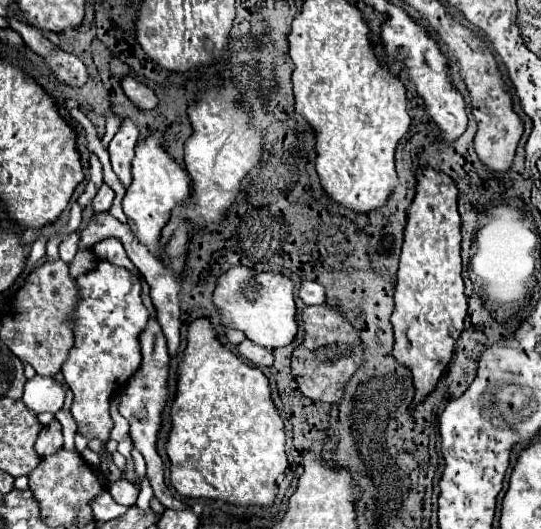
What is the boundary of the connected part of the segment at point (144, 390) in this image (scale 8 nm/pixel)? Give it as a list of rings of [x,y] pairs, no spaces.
[[[150,317],[148,327],[140,335],[140,345],[142,345],[142,365],[140,369],[128,379],[126,389],[120,393],[120,403],[118,403],[118,413],[130,421],[130,437],[134,447],[144,455],[146,459],[146,469],[148,469],[148,479],[154,489],[154,497],[166,507],[166,509],[186,509],[188,505],[184,501],[176,501],[170,489],[164,483],[164,465],[160,455],[156,453],[156,435],[160,429],[160,413],[166,405],[168,397],[168,347],[166,347],[166,337],[162,335],[162,327],[156,317]]]

